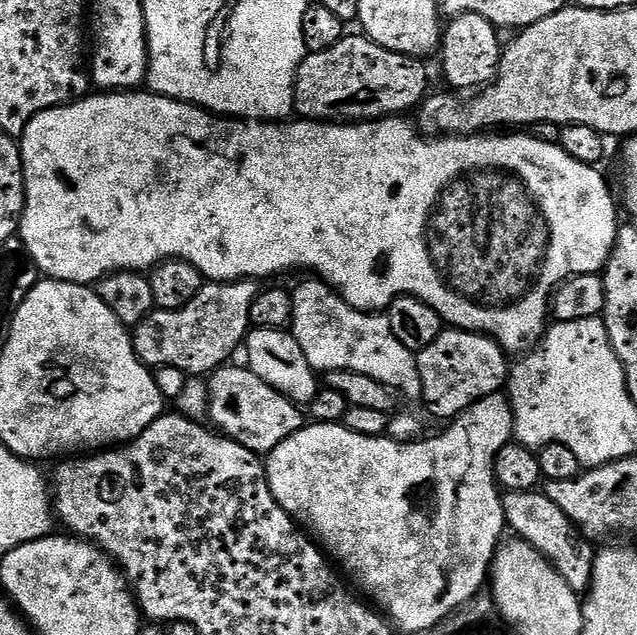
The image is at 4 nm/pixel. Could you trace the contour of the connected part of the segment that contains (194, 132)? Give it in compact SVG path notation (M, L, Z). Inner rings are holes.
M93 92L84 100L73 100L68 103L67 108L54 108L51 110L40 110L37 117L29 122L28 128L21 133L19 145L21 147L21 163L25 169L25 181L27 183L27 197L25 200L25 211L21 213L19 223L19 237L24 242L27 252L32 256L38 267L50 270L52 277L57 280L72 280L81 286L96 284L104 274L113 274L117 270L135 270L148 272L158 262L167 262L171 258L180 258L183 262L190 262L206 280L215 282L240 282L242 280L262 280L269 278L272 274L281 274L284 270L293 270L296 266L302 266L305 270L314 270L318 279L324 280L341 299L349 303L351 308L366 312L381 312L394 302L398 296L408 296L423 300L440 316L442 323L459 330L474 330L476 334L487 334L501 344L501 349L506 352L521 350L517 352L528 352L534 349L536 343L542 341L543 327L551 314L551 295L566 278L575 274L587 274L590 272L601 272L605 269L605 263L609 261L613 244L619 229L619 221L613 215L613 194L605 183L605 178L599 172L597 166L583 166L579 160L567 156L567 152L559 148L556 141L533 142L532 133L529 132L482 132L480 134L466 134L464 136L449 136L444 140L430 140L424 133L416 132L409 126L405 126L406 119L401 116L392 118L379 118L372 124L301 124L305 126L285 126L289 124L246 124L241 120L230 120L224 116L214 116L207 110L191 108L188 102L174 102L167 100L161 94L152 92Z

